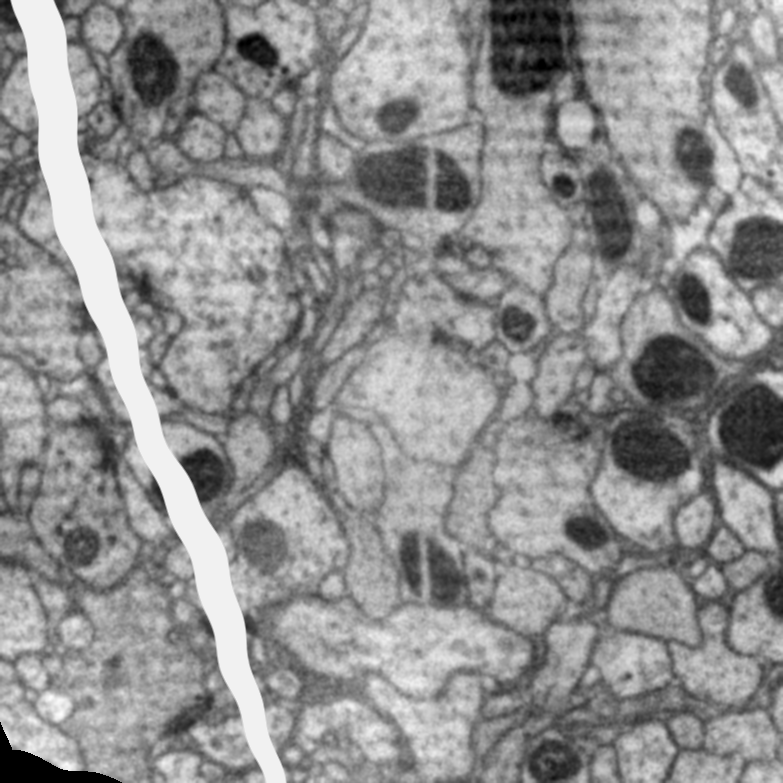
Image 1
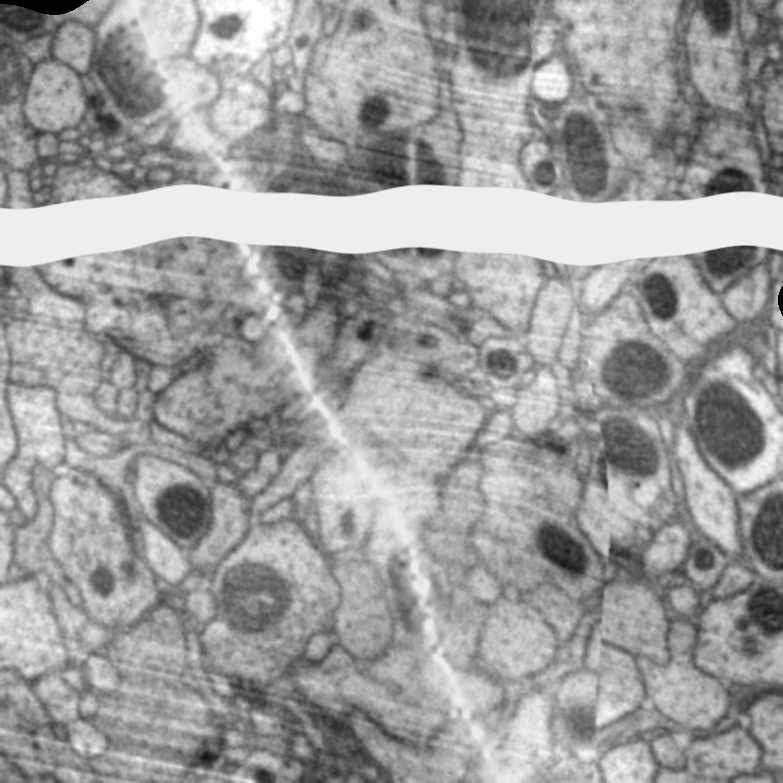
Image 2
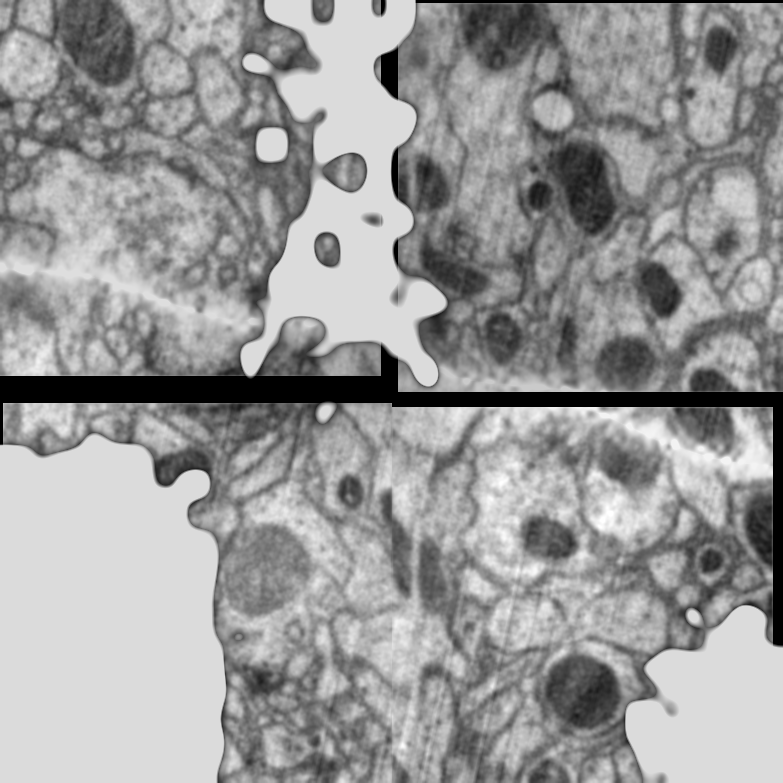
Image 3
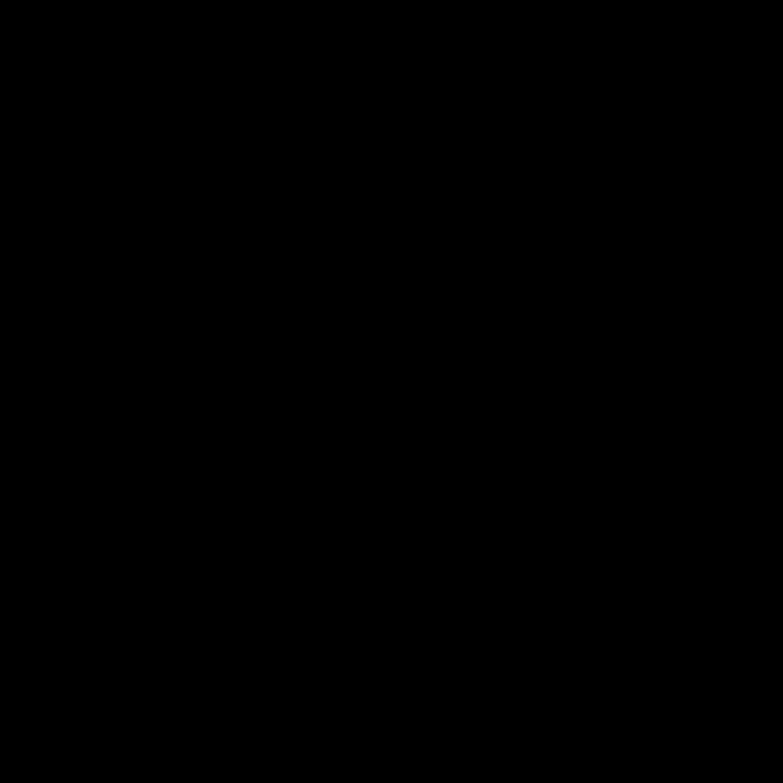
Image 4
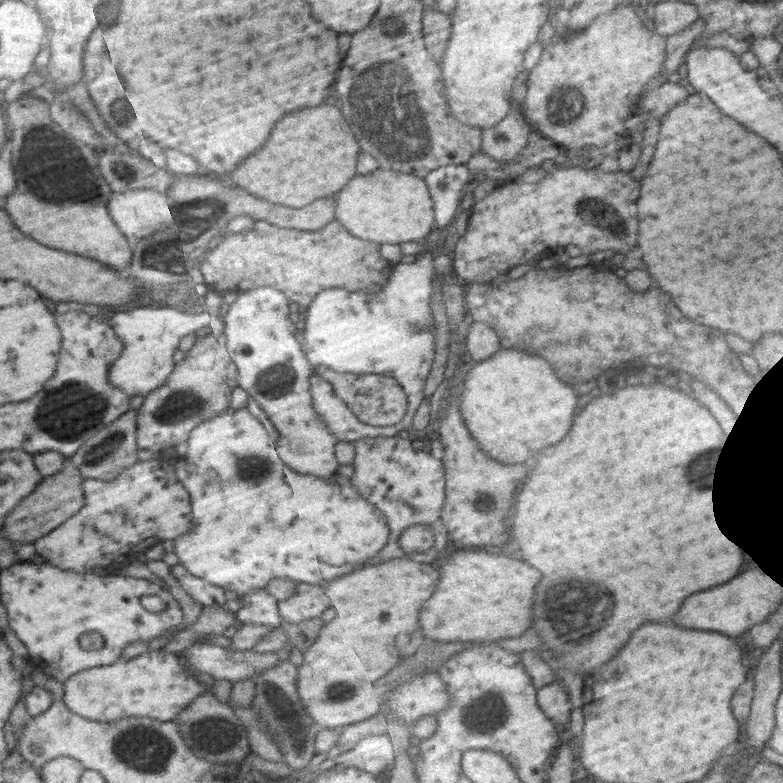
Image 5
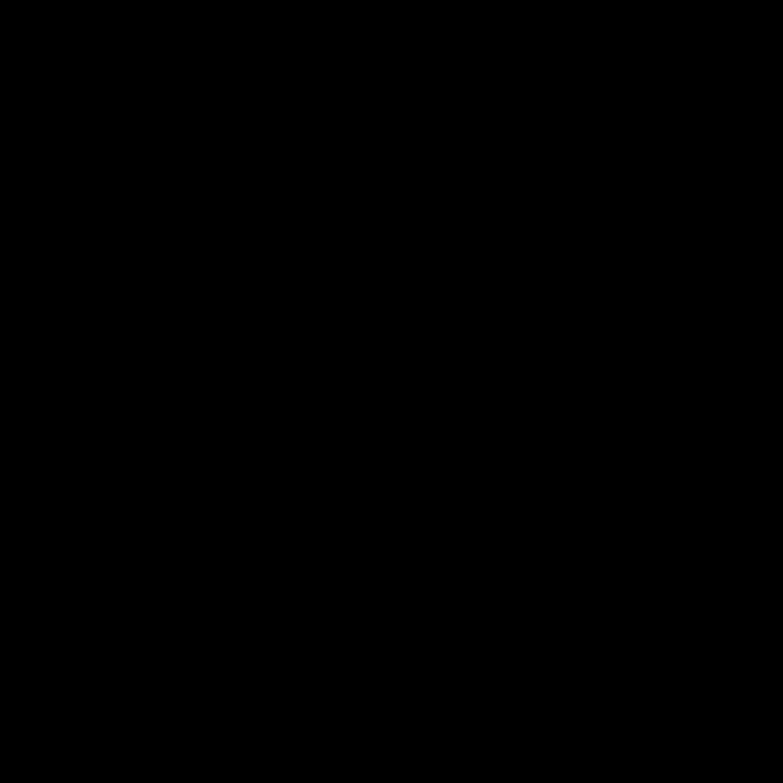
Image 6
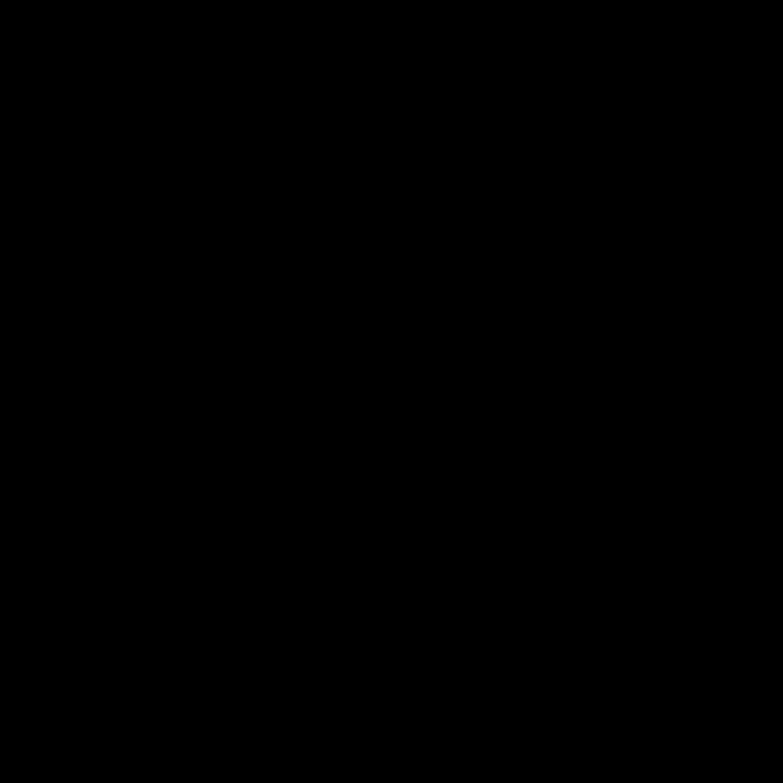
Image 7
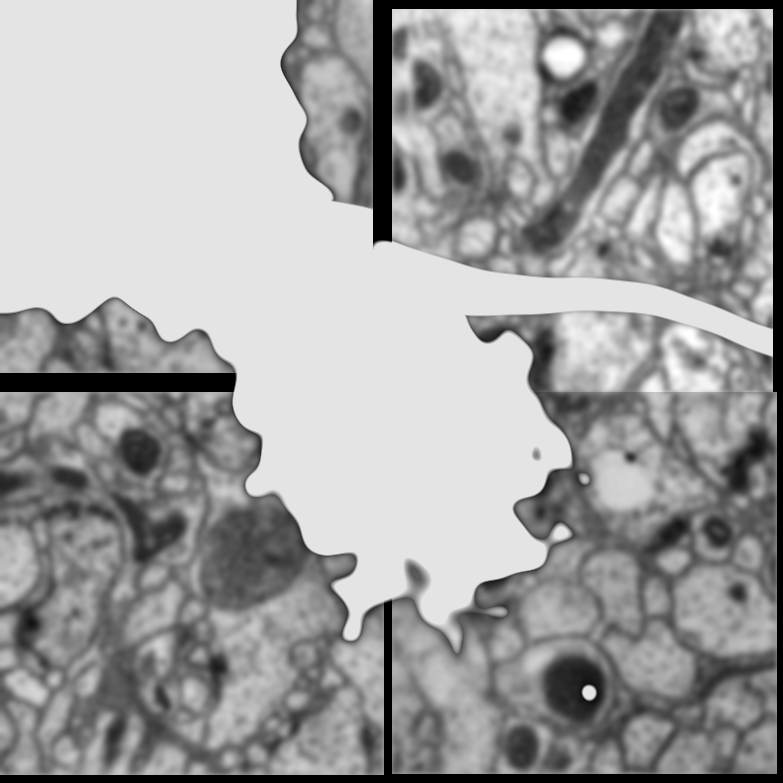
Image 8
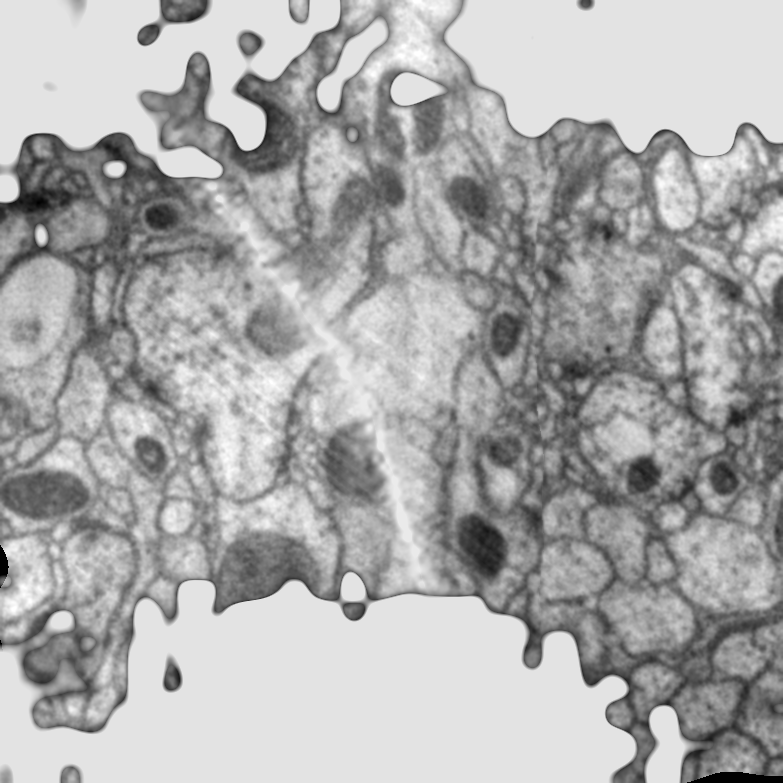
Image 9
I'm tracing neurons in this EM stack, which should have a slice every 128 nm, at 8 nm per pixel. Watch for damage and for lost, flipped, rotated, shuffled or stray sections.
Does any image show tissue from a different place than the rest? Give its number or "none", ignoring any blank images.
5

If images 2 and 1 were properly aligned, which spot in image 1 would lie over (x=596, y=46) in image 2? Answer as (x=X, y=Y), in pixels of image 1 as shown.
(x=618, y=87)

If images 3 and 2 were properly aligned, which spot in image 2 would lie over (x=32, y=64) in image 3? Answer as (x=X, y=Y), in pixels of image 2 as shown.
(x=58, y=94)

